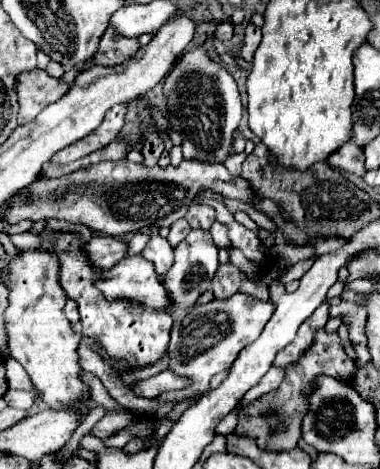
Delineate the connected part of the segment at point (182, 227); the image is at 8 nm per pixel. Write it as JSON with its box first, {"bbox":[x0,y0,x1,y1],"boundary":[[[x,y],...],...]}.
{"bbox":[167,218,189,248],"boundary":[[[181,218],[181,220],[177,220],[177,222],[171,224],[171,232],[169,232],[167,240],[169,240],[169,244],[171,244],[173,248],[177,248],[177,244],[179,244],[181,240],[185,240],[187,234],[189,234],[189,222],[185,222],[185,218]]]}

